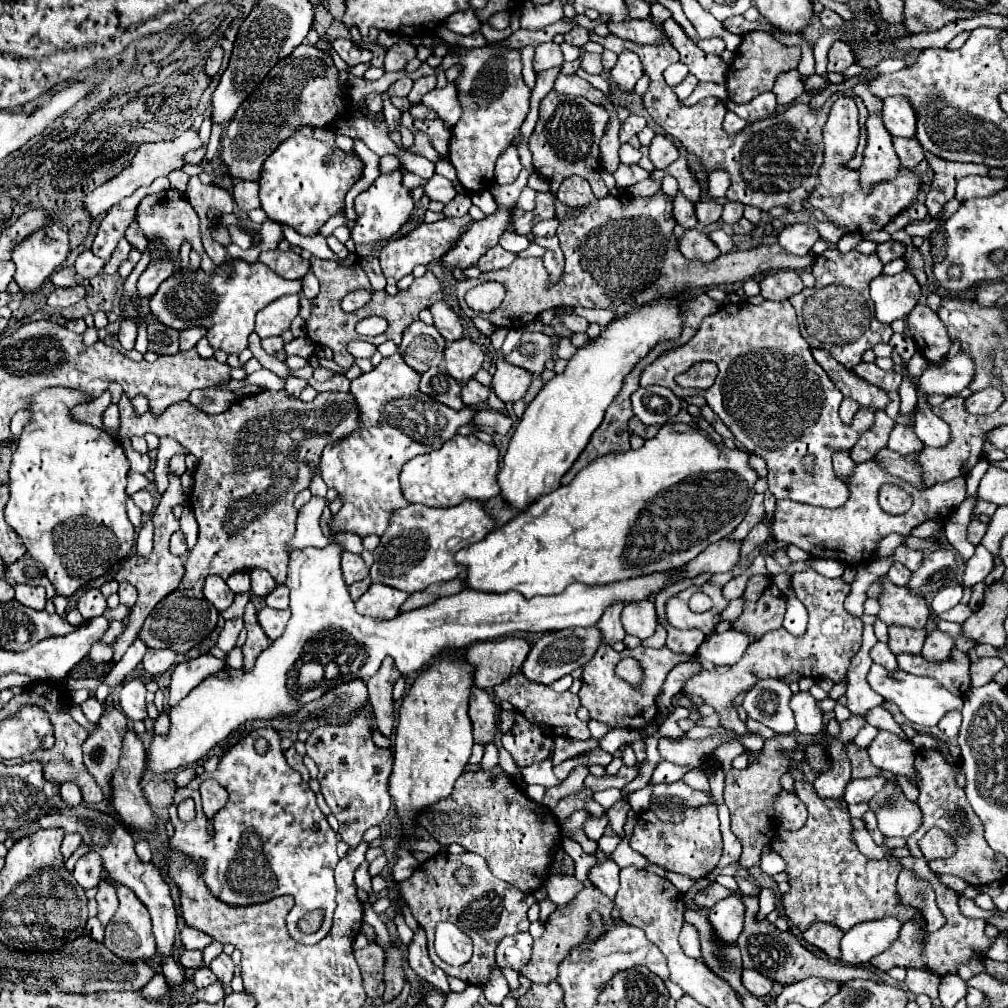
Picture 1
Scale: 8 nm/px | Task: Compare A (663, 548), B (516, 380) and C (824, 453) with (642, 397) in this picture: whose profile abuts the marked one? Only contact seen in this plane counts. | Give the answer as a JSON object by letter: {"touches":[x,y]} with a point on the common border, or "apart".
{"A":{"touches":[664,423]},"B":"apart","C":{"touches":[663,386]}}

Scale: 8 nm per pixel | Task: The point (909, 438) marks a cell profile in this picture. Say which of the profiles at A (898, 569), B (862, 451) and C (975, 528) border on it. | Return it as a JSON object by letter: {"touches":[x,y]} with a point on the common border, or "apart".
{"A":"apart","B":{"touches":[889,435]},"C":"apart"}

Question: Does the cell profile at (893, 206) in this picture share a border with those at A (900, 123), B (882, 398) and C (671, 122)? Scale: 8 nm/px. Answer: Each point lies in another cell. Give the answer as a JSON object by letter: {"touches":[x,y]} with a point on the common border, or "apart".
{"A":"apart","B":"apart","C":{"touches":[815,183]}}

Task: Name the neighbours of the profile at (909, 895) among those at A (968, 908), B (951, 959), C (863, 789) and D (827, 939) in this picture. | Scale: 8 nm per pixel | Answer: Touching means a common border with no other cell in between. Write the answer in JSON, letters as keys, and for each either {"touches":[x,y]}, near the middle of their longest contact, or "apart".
{"A":"apart","B":{"touches":[934,900]},"C":"apart","D":"apart"}

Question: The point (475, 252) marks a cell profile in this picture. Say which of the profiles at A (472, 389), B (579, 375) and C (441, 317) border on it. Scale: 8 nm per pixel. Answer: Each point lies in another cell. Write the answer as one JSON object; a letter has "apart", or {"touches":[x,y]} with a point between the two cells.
{"A":"apart","B":"apart","C":"apart"}

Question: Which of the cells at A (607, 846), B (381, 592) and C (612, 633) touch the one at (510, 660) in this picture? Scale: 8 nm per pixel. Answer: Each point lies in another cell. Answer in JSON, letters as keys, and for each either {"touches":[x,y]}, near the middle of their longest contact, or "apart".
{"A":"apart","B":"apart","C":"apart"}

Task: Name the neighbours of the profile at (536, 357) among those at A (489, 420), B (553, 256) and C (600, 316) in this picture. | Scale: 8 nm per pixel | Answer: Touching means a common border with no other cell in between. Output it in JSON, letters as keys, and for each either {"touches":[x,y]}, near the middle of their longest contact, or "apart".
{"A":"apart","B":"apart","C":"apart"}

